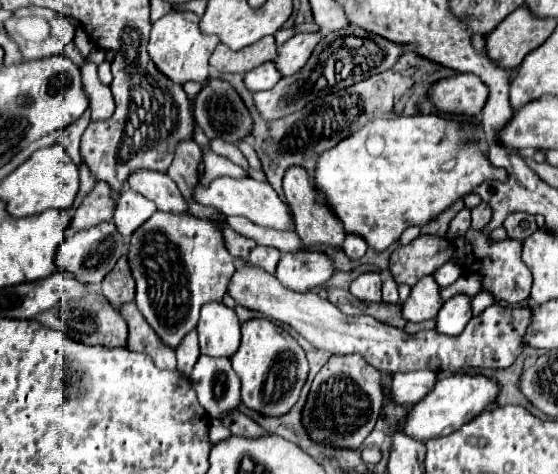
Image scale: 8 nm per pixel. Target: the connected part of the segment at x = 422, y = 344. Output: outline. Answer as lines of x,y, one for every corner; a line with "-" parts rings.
246,264
242,270
236,270
228,292
238,300
238,304
250,308
250,310
258,310
262,312
266,318
270,320
278,320
284,324
290,324
300,336
304,336
308,342
312,342
316,348
326,350
330,354
360,354
364,356
364,360
368,364
372,364
376,370
384,372
384,374
398,374
398,372
414,372
414,370
444,370
444,372
460,372
462,368
508,368
512,366
512,362
516,360
518,352
522,348
526,348
524,336
528,332
528,326
532,324
532,310
530,306
518,306
518,308
510,308
510,306
500,306
500,304
492,304
488,306
484,312
480,312
476,318
472,318
468,322
468,326
464,328
464,332
460,336
446,336
446,334
438,334
436,330
422,330
418,334
408,334
402,328
396,328
392,324
386,324
382,320
376,320
372,316
360,314
360,316
346,316
338,306
334,306
328,300
322,300
318,294
314,292
294,292
294,290
286,290
276,276

